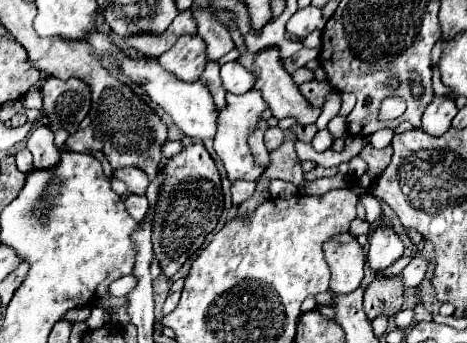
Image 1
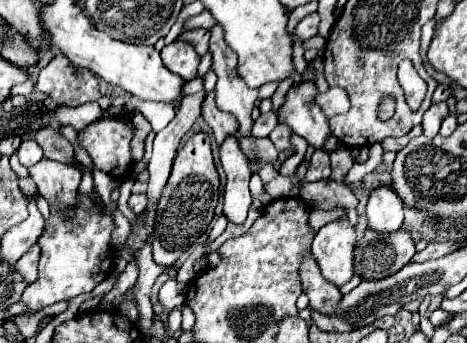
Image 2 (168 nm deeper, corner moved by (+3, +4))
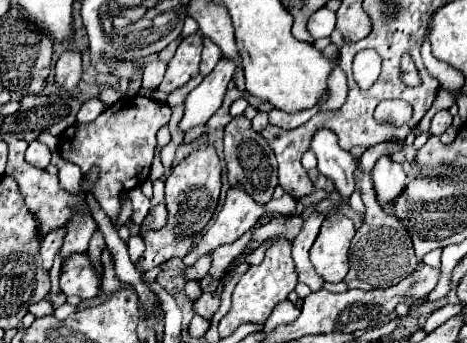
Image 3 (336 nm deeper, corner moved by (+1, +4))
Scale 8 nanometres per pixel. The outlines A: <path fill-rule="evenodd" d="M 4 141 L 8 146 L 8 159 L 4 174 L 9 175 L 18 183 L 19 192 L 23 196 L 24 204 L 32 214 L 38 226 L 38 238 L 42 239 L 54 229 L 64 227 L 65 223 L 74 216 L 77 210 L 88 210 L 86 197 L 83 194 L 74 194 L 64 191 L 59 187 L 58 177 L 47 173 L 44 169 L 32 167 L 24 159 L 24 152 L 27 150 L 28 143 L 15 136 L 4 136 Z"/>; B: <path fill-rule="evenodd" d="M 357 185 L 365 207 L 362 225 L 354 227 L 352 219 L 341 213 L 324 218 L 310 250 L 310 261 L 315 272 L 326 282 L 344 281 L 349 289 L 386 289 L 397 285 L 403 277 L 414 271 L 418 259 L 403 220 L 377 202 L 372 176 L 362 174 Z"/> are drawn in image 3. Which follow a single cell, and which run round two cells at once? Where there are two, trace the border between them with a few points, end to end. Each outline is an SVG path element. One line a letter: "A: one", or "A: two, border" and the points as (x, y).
A: one
B: two, border (356, 228), (347, 253), (349, 268), (344, 276), (344, 280)

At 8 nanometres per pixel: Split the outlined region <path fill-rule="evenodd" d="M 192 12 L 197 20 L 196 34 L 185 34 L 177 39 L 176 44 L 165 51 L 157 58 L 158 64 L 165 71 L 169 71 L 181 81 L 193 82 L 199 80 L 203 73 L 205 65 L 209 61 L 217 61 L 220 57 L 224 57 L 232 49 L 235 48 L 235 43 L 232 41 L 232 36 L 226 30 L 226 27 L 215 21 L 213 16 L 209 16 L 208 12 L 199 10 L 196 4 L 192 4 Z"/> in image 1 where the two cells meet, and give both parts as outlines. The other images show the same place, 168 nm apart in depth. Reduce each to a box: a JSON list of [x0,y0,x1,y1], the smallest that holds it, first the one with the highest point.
[[191,4,235,61],[157,32,208,81]]

